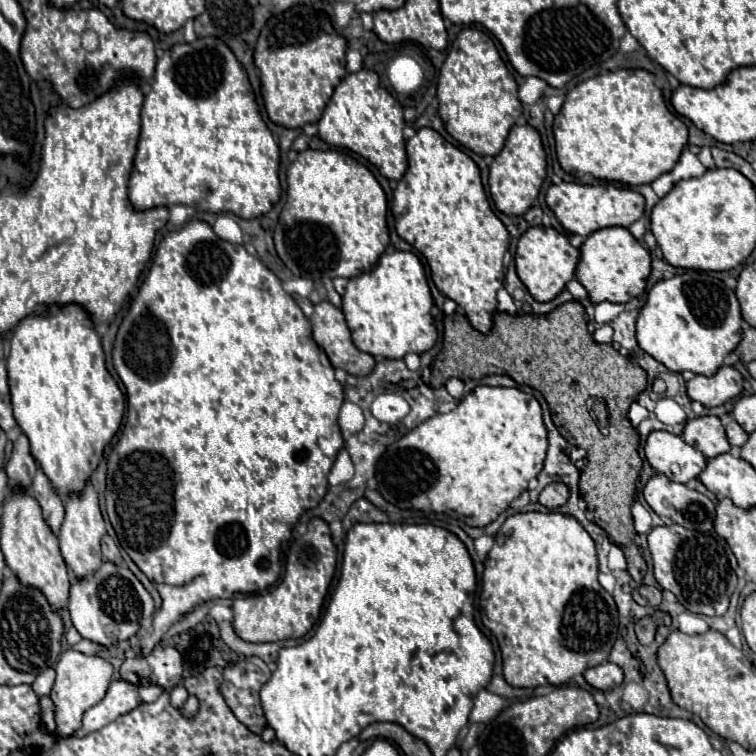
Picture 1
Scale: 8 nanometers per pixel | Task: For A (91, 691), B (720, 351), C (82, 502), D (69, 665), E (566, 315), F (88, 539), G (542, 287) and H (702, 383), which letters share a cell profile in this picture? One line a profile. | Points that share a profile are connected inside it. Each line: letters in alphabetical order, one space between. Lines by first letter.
A D
B
C F
E
G
H

